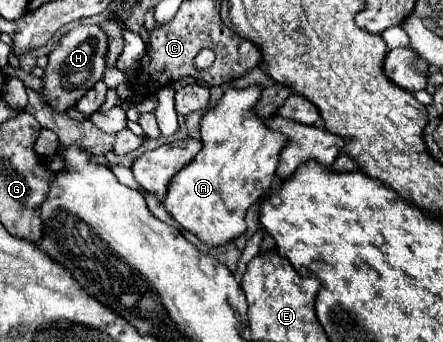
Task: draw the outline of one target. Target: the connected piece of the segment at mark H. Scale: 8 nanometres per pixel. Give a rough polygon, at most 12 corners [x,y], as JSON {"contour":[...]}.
{"contour":[[77,26],[51,50],[41,96],[73,108],[107,68],[107,36]]}

